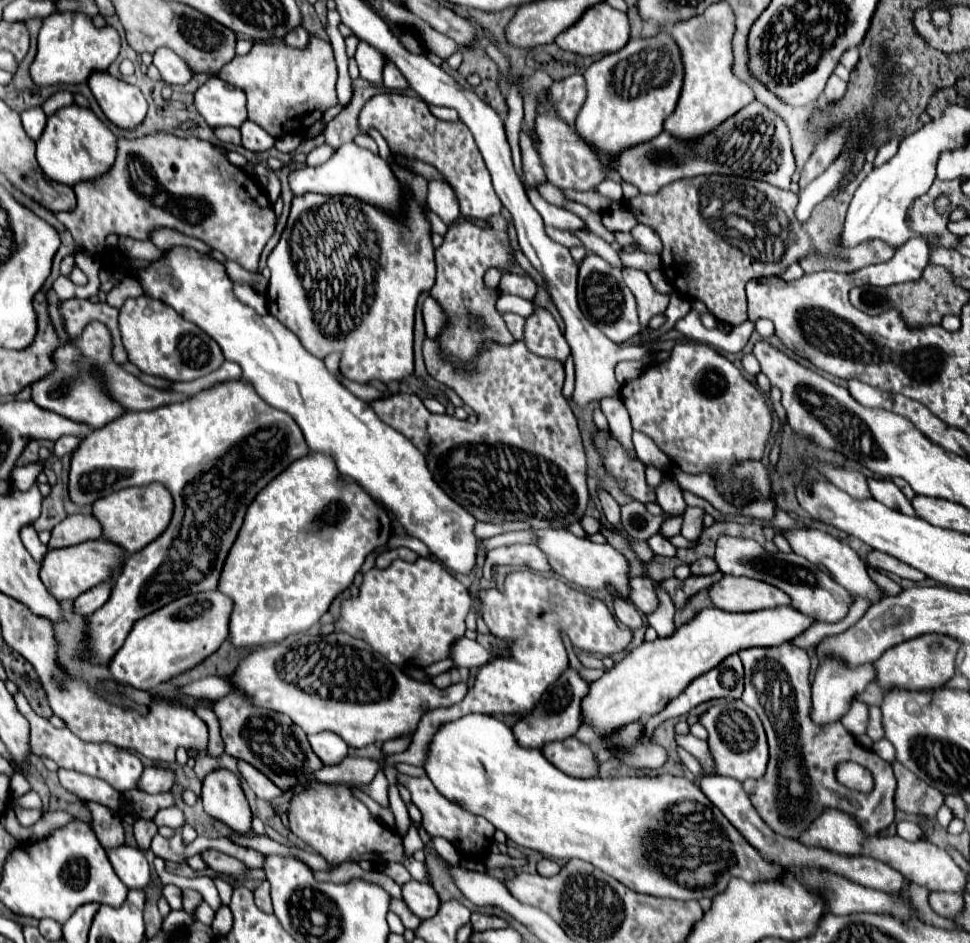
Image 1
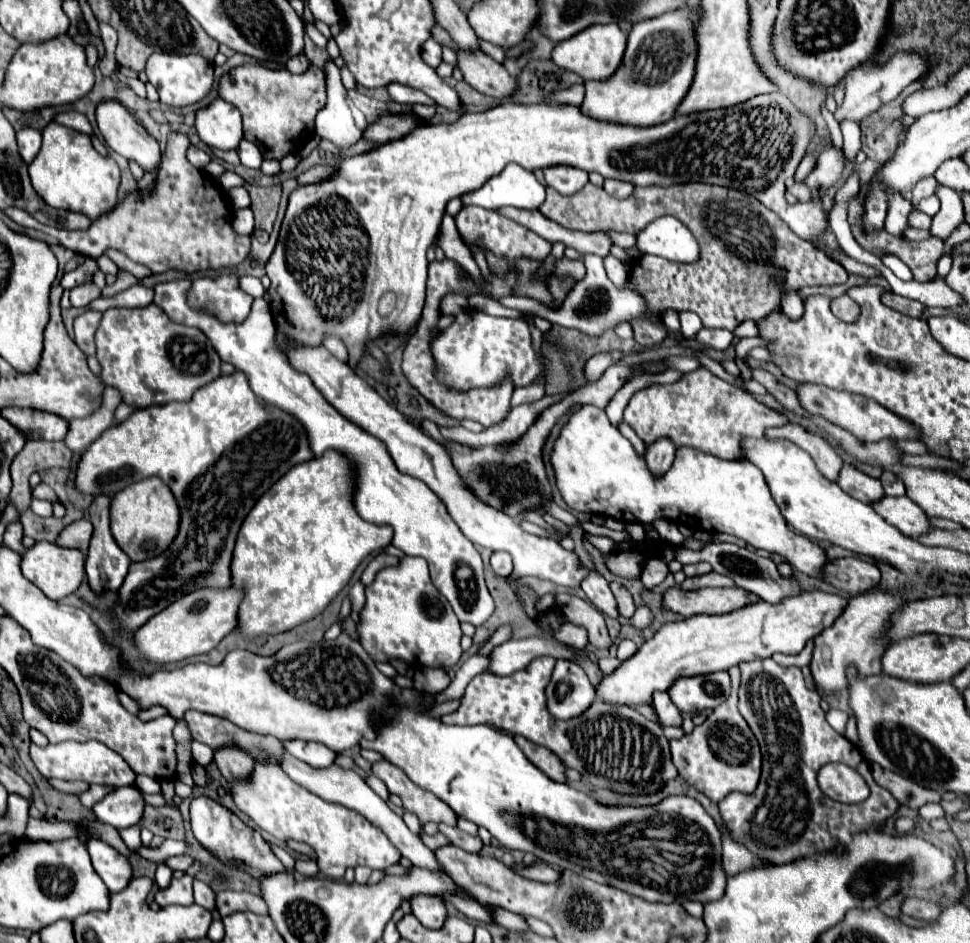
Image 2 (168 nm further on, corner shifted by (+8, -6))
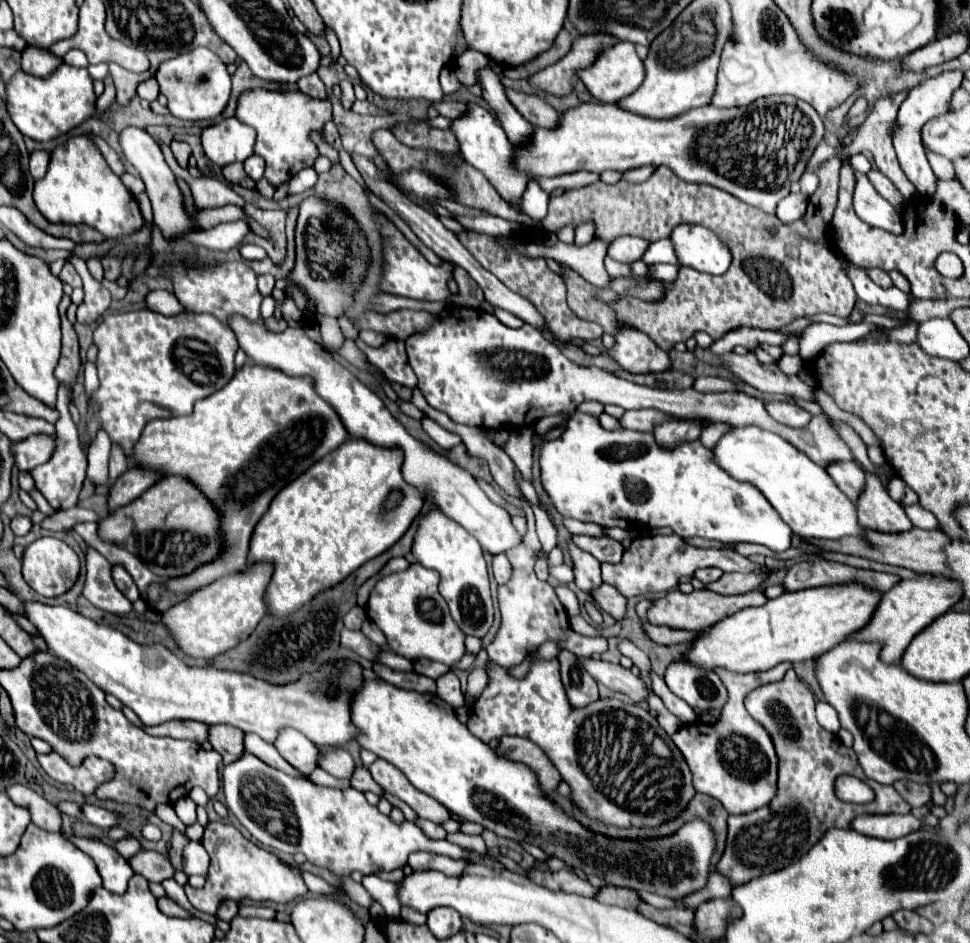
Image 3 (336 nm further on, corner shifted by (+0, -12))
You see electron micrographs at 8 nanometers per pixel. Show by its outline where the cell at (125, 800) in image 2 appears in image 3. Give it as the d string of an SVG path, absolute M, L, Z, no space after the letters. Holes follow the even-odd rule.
M81 805L81 813L83 813L83 819L91 825L97 825L97 827L103 827L103 829L109 829L109 827L115 827L119 823L119 815L111 813L111 811L105 811L101 807L95 807L95 805Z

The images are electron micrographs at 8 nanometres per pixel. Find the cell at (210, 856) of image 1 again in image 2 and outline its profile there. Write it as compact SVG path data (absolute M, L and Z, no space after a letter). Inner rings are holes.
M177 855L177 857L169 857L165 861L171 869L179 869L179 871L187 871L193 865L193 857L189 855Z

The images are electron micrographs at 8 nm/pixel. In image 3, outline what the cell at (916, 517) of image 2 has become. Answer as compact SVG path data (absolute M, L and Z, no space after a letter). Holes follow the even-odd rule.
M867 473L867 483L863 487L863 495L855 501L855 511L859 525L875 531L901 533L913 527L903 507L889 497L873 473Z

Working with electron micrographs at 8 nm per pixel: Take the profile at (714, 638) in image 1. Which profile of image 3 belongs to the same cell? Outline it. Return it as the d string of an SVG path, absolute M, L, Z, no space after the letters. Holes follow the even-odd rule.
M839 583L783 593L761 607L743 609L723 619L699 635L683 659L707 671L725 667L735 673L767 671L783 661L815 659L863 629L871 621L879 599L881 591L871 591L871 587L863 587L863 583Z

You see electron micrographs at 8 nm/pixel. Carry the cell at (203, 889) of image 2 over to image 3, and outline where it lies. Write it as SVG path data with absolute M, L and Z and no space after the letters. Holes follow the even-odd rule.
M223 901L219 911L217 911L217 917L229 923L237 915L237 911L239 911L239 903L237 901Z

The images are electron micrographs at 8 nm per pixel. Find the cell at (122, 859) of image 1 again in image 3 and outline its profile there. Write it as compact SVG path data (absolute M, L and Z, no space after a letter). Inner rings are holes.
M61 831L66 839L75 843L81 851L85 851L97 865L97 871L103 879L103 887L111 893L125 893L129 879L133 877L133 871L129 863L107 843L99 839L81 839L74 835L66 835Z

